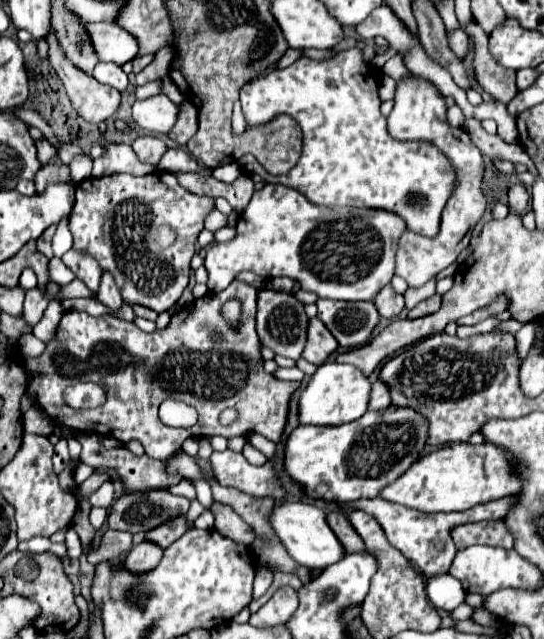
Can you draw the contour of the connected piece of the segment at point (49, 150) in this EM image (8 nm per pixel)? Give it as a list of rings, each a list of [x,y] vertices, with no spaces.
[[[46,139],[36,141],[36,147],[38,147],[38,159],[40,159],[42,165],[46,165],[46,163],[56,155],[56,147],[50,145]]]

